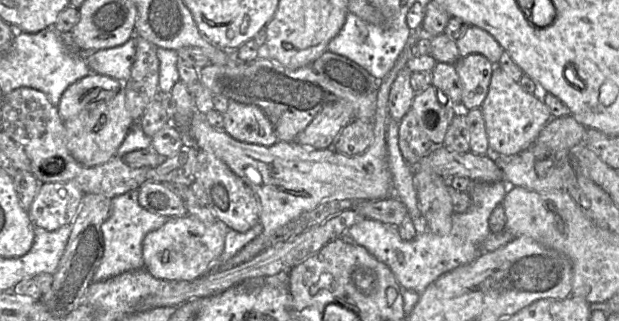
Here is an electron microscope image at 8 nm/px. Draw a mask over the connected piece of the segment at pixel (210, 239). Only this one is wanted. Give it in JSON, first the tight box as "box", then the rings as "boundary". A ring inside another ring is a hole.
{"box":[142,214,228,282],"boundary":[[[189,214],[170,217],[160,228],[145,235],[142,241],[144,268],[154,278],[166,282],[198,279],[209,272],[211,264],[222,254],[228,230],[218,220],[205,223]]]}

